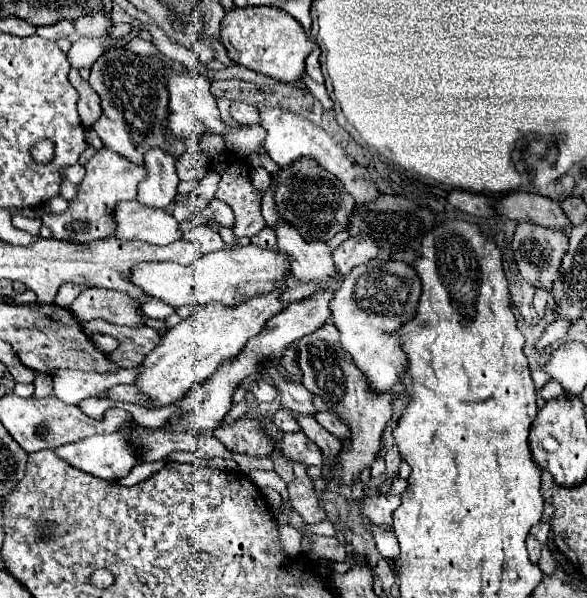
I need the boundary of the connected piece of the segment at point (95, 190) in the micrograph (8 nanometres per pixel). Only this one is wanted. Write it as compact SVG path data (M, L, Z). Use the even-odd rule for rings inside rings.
M99 148L95 156L85 164L81 194L77 194L77 198L69 204L65 212L41 214L41 222L53 232L53 238L59 238L59 240L89 242L89 240L107 238L109 234L113 234L111 214L115 204L121 200L135 200L137 186L145 178L145 174L147 174L145 166L133 166L133 162L125 162L125 158L121 158L119 154Z

